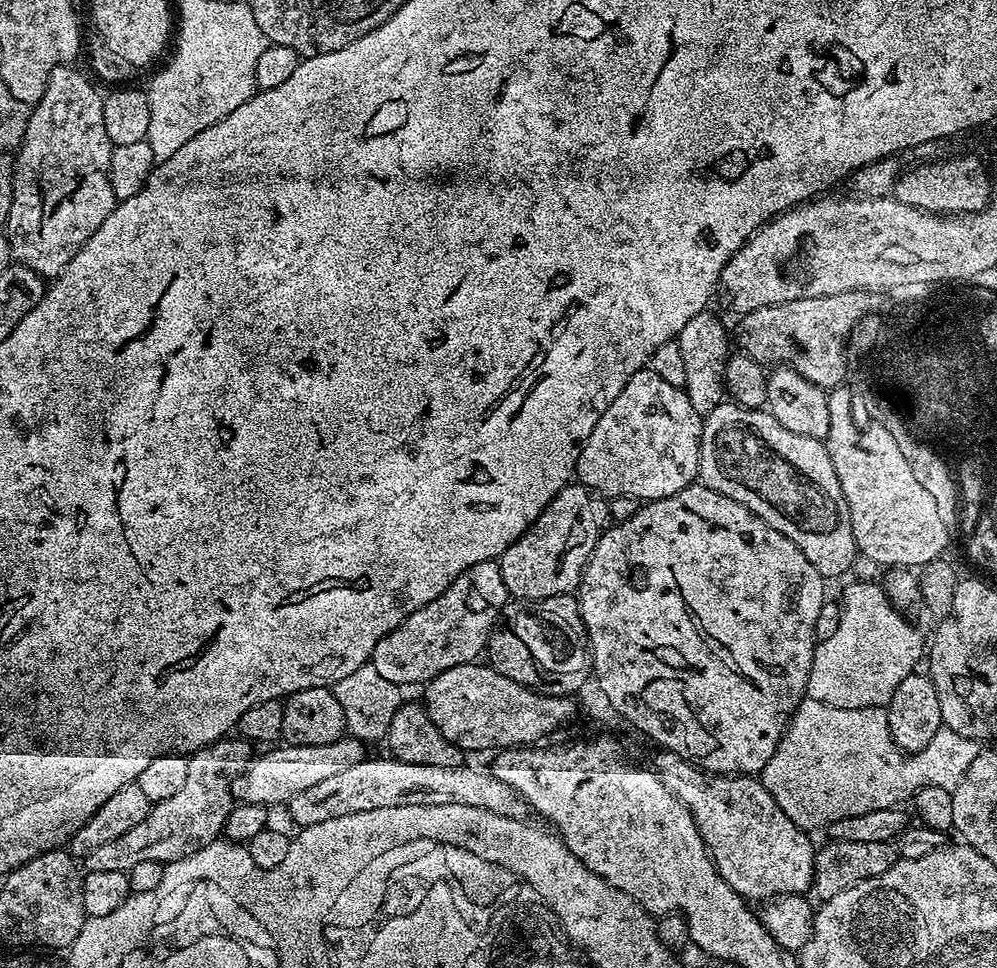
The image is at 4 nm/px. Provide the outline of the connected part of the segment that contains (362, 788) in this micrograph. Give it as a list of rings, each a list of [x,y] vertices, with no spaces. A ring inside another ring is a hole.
[[[366,758],[358,762],[358,766],[350,766],[350,770],[342,770],[342,774],[317,782],[315,786],[302,790],[302,794],[294,794],[294,798],[286,805],[286,811],[292,815],[293,822],[300,828],[309,828],[318,822],[338,818],[342,814],[354,814],[362,810],[386,810],[386,806],[478,806],[478,810],[490,810],[494,814],[502,814],[502,818],[515,820],[524,820],[529,815],[528,803],[490,770],[484,769],[483,772],[480,768],[468,768],[469,766],[458,768],[422,766],[414,762],[402,762],[395,758],[387,759]]]

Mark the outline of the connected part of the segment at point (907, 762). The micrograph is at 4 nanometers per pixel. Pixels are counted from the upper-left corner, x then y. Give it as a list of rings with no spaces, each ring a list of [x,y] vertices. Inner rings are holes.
[[[805,698],[801,700],[800,705],[796,708],[796,713],[788,721],[788,728],[784,731],[784,736],[778,742],[770,762],[766,762],[766,766],[758,773],[758,779],[764,783],[766,790],[770,790],[774,802],[778,802],[778,806],[782,806],[782,810],[786,814],[786,818],[790,818],[790,822],[794,822],[805,830],[813,830],[812,828],[824,830],[828,825],[838,822],[842,818],[850,818],[854,814],[870,814],[870,810],[886,810],[903,805],[905,803],[903,800],[911,801],[917,790],[926,786],[938,786],[949,790],[955,788],[966,774],[966,770],[970,770],[970,762],[974,762],[974,758],[980,753],[980,750],[981,745],[977,741],[964,738],[962,734],[956,734],[954,730],[941,726],[938,734],[934,734],[934,738],[930,738],[930,746],[926,746],[926,750],[905,754],[894,742],[888,725],[888,714],[884,708],[839,708],[838,706],[826,706],[826,702]]]

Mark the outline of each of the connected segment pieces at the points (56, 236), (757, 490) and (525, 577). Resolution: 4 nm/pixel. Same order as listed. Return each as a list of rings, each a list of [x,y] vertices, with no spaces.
[[[71,63],[58,64],[46,82],[42,98],[28,113],[28,125],[14,156],[14,198],[6,225],[8,245],[13,261],[25,264],[39,276],[55,278],[78,254],[78,250],[110,218],[117,198],[110,182],[110,158],[113,145],[105,129],[104,96]]]
[[[725,402],[703,417],[698,480],[710,490],[718,490],[718,494],[726,494],[726,498],[734,498],[734,502],[749,508],[755,516],[762,518],[762,522],[774,526],[778,534],[786,534],[786,538],[790,538],[790,542],[794,542],[794,546],[798,546],[798,550],[810,558],[810,566],[814,566],[820,576],[831,578],[843,572],[845,575],[851,569],[858,554],[854,530],[825,441],[786,430],[786,426],[782,426],[782,422],[775,420],[767,410],[744,408],[735,402]]]
[[[569,482],[542,510],[540,516],[505,552],[498,557],[502,582],[509,597],[516,600],[541,600],[551,596],[572,594],[580,587],[586,562],[596,545],[601,525],[596,525],[596,512],[592,509],[593,493],[579,482]]]

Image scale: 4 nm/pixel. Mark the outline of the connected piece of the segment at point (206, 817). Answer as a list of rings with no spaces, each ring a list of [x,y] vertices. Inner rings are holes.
[[[225,738],[216,740],[212,744],[200,748],[197,752],[188,756],[188,770],[183,786],[166,798],[166,802],[158,802],[152,805],[150,814],[146,814],[143,822],[138,822],[126,834],[114,838],[114,842],[106,842],[98,846],[98,850],[90,850],[90,854],[83,857],[82,864],[89,872],[94,870],[118,870],[119,872],[129,872],[138,866],[138,862],[159,862],[159,864],[172,864],[175,860],[190,858],[190,854],[198,854],[206,846],[210,846],[214,841],[221,839],[224,823],[230,814],[234,803],[232,797],[232,783],[239,781],[244,773],[248,771],[248,765],[254,759],[253,745],[243,738]]]

